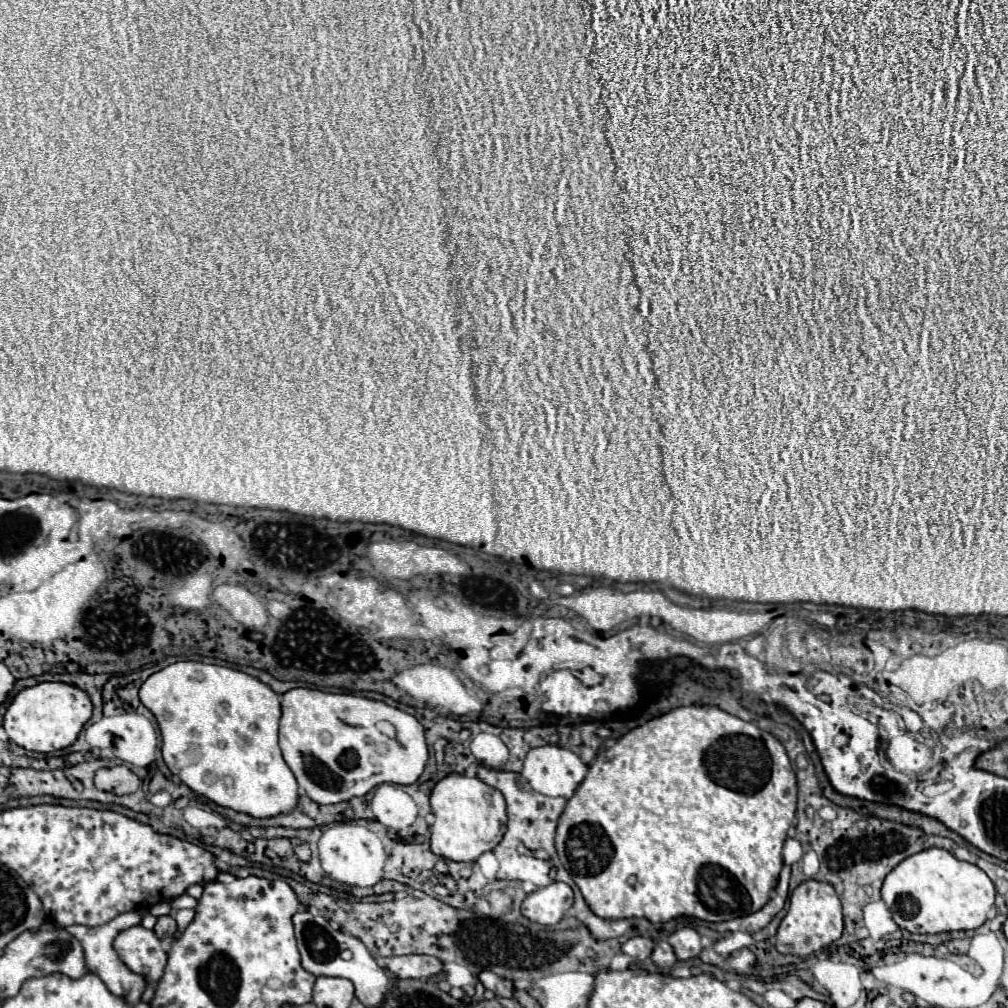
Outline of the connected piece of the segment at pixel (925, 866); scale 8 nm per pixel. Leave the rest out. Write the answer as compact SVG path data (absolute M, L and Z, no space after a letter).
M928 847L900 861L886 875L882 899L898 927L910 933L978 929L994 905L994 883L978 865L960 861L940 847Z

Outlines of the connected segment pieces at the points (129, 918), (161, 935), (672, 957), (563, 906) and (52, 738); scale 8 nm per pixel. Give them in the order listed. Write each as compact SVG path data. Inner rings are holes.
M136 909L136 911L128 911L128 913L124 913L124 915L118 915L116 919L112 919L112 921L106 923L106 925L100 925L100 927L86 927L86 925L70 925L70 927L66 927L66 931L68 931L70 935L74 935L74 937L80 941L80 945L84 947L84 955L86 955L86 965L88 965L88 969L90 969L92 973L96 973L96 975L106 983L106 987L108 987L114 995L126 997L126 1001L128 1001L130 1005L136 1005L136 1003L140 1001L140 997L142 997L142 993L144 993L144 989L146 989L146 979L144 979L142 975L136 975L134 971L130 971L130 969L118 959L116 951L112 949L112 941L114 941L114 937L116 937L122 929L128 929L128 927L132 927L132 925L138 925L138 923L142 921L142 917L144 917L144 911L142 911L142 909Z
M158 917L156 925L154 925L154 933L158 939L168 939L174 935L174 931L176 931L174 917Z
M658 941L656 949L652 953L652 961L658 963L660 967L672 967L678 959L676 959L676 953L668 941Z
M550 883L526 895L522 915L542 925L556 925L574 903L574 893L566 883Z
M50 681L18 691L4 713L2 727L12 743L28 751L54 753L72 745L90 717L92 717L92 701L82 689L78 689L76 685Z

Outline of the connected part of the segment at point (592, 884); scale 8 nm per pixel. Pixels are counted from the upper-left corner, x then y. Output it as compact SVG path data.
M690 705L676 707L668 713L646 721L644 725L634 727L616 743L588 765L588 773L580 787L574 791L572 799L566 803L558 827L556 827L556 851L572 875L574 883L580 887L584 899L592 911L604 919L626 919L626 917L646 917L652 923L664 923L674 917L698 917L704 921L728 921L748 913L758 911L768 903L770 891L776 887L776 879L782 869L782 845L788 829L796 821L796 775L786 755L784 745L768 731L762 731L754 723L742 721L736 715L730 715L714 705Z

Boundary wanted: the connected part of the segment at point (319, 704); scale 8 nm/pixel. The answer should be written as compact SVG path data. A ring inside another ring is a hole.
M290 689L282 693L282 715L280 715L280 731L278 743L284 755L284 761L292 769L298 787L312 801L330 805L348 801L352 797L362 797L370 789L382 783L396 785L414 785L428 761L428 747L424 741L424 727L414 715L408 715L396 707L386 705L384 701L374 701L368 697L356 697L350 693L326 693L318 689ZM378 721L388 721L396 727L396 737L390 739L376 729Z

